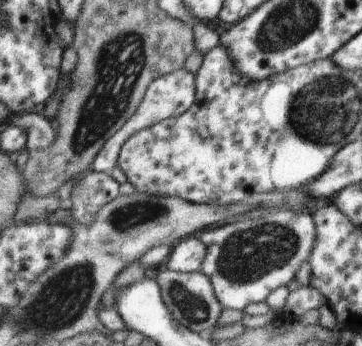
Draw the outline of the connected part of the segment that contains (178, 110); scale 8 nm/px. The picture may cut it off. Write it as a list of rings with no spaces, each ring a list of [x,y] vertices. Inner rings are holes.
[[[182,68],[175,72],[170,72],[166,76],[159,77],[151,83],[151,87],[147,89],[147,93],[144,96],[143,103],[139,107],[134,116],[128,120],[128,123],[124,125],[118,133],[114,134],[114,137],[103,147],[103,151],[95,157],[95,163],[91,169],[96,172],[110,171],[112,167],[116,167],[120,152],[124,147],[124,144],[139,131],[152,127],[152,125],[160,123],[161,121],[180,117],[183,113],[186,113],[195,102],[197,94],[197,74],[193,75],[190,71]]]

